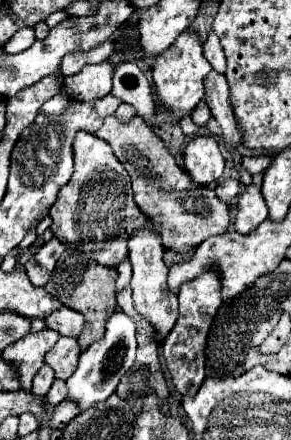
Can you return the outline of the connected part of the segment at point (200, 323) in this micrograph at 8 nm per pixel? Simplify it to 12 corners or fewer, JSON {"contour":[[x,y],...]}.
{"contour":[[219,271],[179,289],[179,319],[163,341],[181,395],[205,379],[205,337],[221,301]]}

